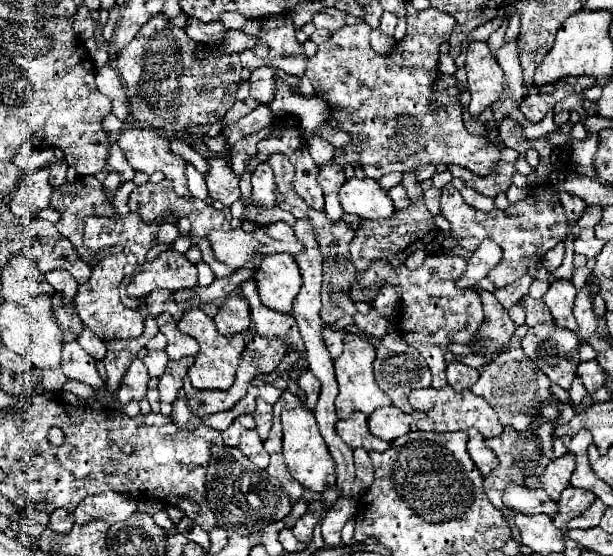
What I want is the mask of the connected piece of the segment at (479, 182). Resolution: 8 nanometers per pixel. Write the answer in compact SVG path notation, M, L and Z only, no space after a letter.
M502 148L500 150L500 164L494 172L490 172L488 176L478 176L478 174L472 174L470 170L464 170L460 166L448 166L450 174L454 178L460 178L466 182L466 186L474 188L476 192L484 194L484 196L498 196L500 192L506 192L512 184L512 176L514 176L514 162L518 158L518 152L510 150L510 148Z

